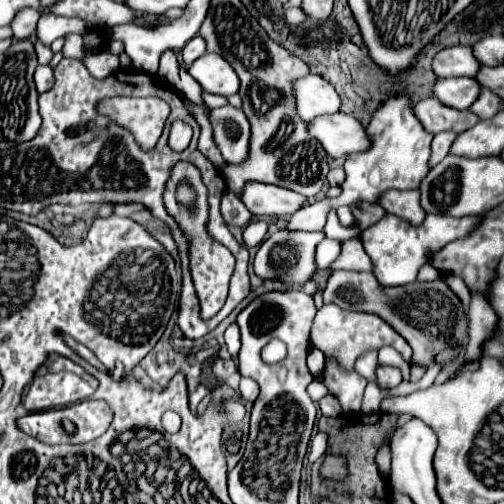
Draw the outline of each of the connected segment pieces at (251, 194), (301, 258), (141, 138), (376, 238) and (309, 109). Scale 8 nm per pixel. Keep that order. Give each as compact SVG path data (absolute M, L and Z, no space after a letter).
M248 181L244 185L240 199L254 215L270 215L270 217L294 213L306 201L306 197L298 193L290 193L290 189L254 181Z
M278 229L274 235L270 235L258 249L254 257L254 273L260 279L272 279L272 281L282 281L288 285L288 289L300 289L304 287L314 271L318 269L314 251L316 245L324 239L326 235L322 231L290 231L290 229Z
M114 97L102 101L98 113L108 115L112 121L132 131L138 145L150 149L164 131L170 107L158 97Z
M388 213L382 221L378 221L376 225L372 225L368 229L364 229L360 241L364 245L364 251L368 253L368 257L374 263L374 277L380 281L380 285L398 287L398 285L414 283L416 275L418 275L418 269L428 261L430 253L436 253L446 243L468 235L478 221L480 221L480 217L426 215L424 223L420 227L414 227L408 221Z
M310 75L302 77L302 81L294 81L294 101L296 113L306 123L322 113L340 111L340 97L336 89L320 75Z

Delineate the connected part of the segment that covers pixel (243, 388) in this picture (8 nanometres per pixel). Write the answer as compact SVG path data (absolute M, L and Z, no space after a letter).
M242 379L240 381L240 395L244 401L254 401L258 397L258 383L252 379Z

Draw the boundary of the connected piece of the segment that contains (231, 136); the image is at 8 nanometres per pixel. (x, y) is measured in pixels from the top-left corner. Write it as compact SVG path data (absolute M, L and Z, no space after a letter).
M224 105L210 109L210 125L214 131L214 141L226 163L240 163L248 155L250 143L250 123L242 109Z

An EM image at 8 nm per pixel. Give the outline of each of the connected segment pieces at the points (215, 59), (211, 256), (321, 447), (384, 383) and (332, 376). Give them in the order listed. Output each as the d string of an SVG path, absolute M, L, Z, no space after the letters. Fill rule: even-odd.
M204 53L190 67L188 73L202 85L204 91L216 95L234 95L238 93L240 81L232 65L218 53Z
M178 161L178 165L172 167L170 179L166 181L164 205L166 205L166 211L176 219L180 231L184 233L184 237L190 243L190 247L188 247L188 253L190 253L190 273L192 273L196 297L200 301L200 317L202 319L209 319L220 311L227 299L230 277L232 277L232 271L234 271L234 255L222 243L218 243L216 239L212 239L208 235L208 231L206 231L206 221L208 221L208 189L202 183L202 177L198 167L194 167L190 161ZM180 179L188 179L194 185L194 189L196 189L198 199L196 199L196 215L194 217L190 213L186 213L186 209L182 209L174 201L176 183Z
M316 433L314 439L310 441L310 449L308 449L306 459L310 463L314 463L316 459L320 459L324 455L324 451L326 451L326 435L324 433Z
M378 365L376 369L376 381L380 387L396 387L398 385L398 371L390 373L390 369L386 365Z
M330 367L322 381L328 387L330 395L334 395L338 399L344 413L360 411L364 387L368 385L368 381L362 375L358 375L356 371L342 373L342 369L338 369L338 367Z

